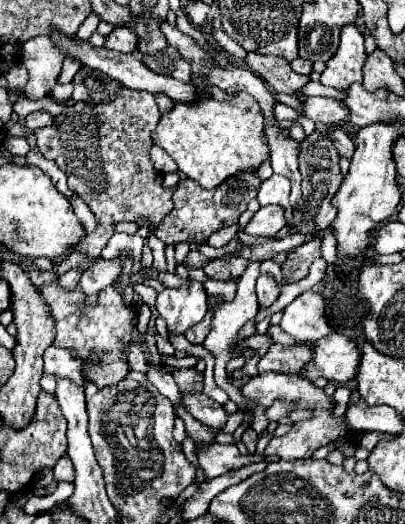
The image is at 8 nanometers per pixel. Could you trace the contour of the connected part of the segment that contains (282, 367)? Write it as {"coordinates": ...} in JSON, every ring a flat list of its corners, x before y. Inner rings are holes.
{"coordinates":[[274,343,268,353,262,357,262,375,268,371,274,373,302,373,306,363,312,357,312,349,306,345,284,347]]}

